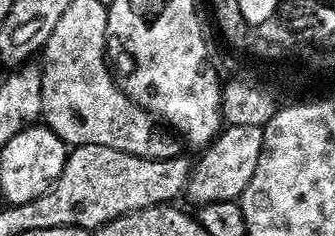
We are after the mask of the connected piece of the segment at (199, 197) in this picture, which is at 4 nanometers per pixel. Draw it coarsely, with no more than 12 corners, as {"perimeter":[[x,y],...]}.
{"perimeter":[[226,128],[194,164],[182,198],[240,200],[260,174],[267,133]]}

